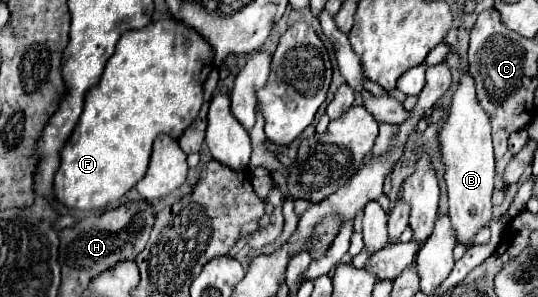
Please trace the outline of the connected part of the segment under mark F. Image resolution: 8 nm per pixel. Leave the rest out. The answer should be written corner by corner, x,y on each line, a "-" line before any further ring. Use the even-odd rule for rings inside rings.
176,19
150,21
146,27
124,33
114,55
108,59
100,81
88,89
84,99
84,111
60,151
60,167
54,175
54,195
58,203
70,209
100,209
112,201
118,201
130,191
146,173
152,143
160,133
168,133
178,139
186,127
198,117
202,105
202,85
212,71
214,51
208,41

